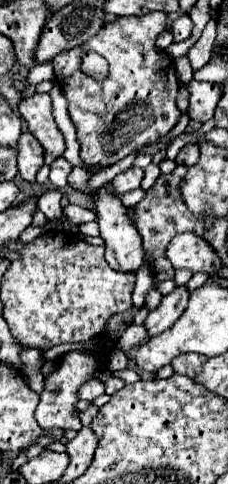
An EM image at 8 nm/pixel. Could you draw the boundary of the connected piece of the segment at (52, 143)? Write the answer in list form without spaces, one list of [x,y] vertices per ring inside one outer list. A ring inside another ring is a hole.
[[[34,93],[32,97],[24,97],[18,109],[20,109],[20,117],[28,125],[28,131],[44,147],[44,161],[46,165],[50,165],[56,157],[64,153],[64,137],[54,123],[50,95]]]

